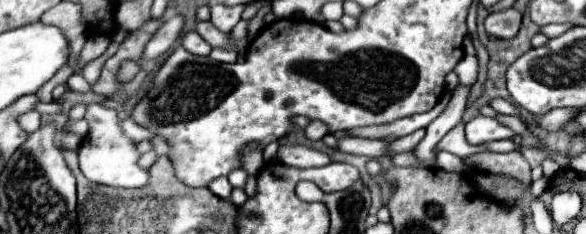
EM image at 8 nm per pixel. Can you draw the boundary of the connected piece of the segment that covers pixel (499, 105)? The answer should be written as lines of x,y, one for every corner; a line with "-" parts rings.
495,99
495,101
491,103
491,107
493,107
497,113
503,113
503,115
515,115
515,117
519,117
519,119
523,121
523,117
519,115
517,107
515,107
515,105
511,105
509,101
503,101
503,99

